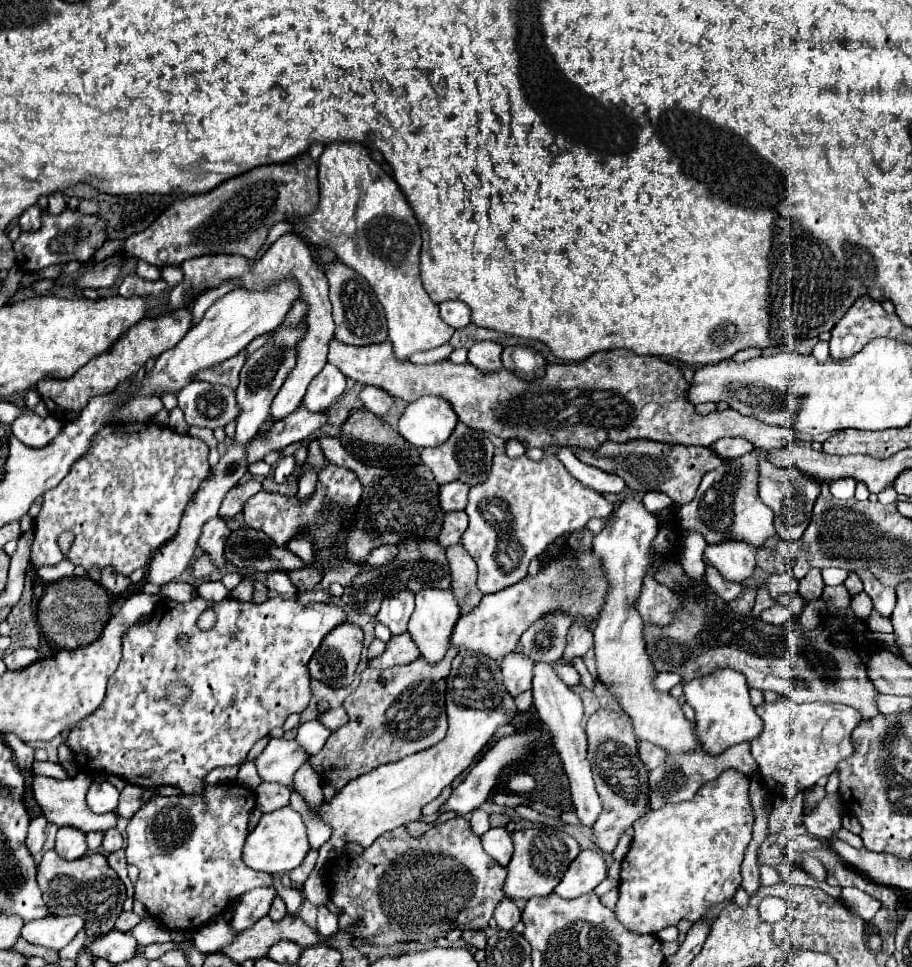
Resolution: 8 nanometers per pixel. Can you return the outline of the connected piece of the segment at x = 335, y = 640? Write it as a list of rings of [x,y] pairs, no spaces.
[[[342,624],[336,626],[320,644],[320,648],[314,652],[308,670],[310,676],[324,682],[330,688],[344,688],[354,680],[354,670],[356,664],[360,660],[360,652],[362,652],[362,630],[356,624]]]

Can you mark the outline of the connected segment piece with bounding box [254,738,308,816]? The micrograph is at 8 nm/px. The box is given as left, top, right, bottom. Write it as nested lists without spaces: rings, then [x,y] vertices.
[[[270,740],[268,746],[254,758],[258,776],[262,782],[276,782],[286,786],[292,796],[290,796],[290,806],[296,808],[302,816],[306,816],[306,806],[304,800],[300,798],[298,790],[294,790],[292,780],[294,772],[306,762],[306,752],[296,744],[296,740]]]

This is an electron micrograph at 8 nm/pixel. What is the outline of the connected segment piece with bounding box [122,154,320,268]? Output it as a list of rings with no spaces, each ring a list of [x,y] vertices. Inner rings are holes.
[[[302,154],[298,160],[288,164],[258,166],[246,174],[222,182],[206,194],[174,202],[144,232],[130,236],[122,254],[126,258],[146,260],[158,268],[172,264],[180,266],[184,260],[204,254],[236,254],[256,258],[262,254],[268,230],[274,224],[304,218],[316,212],[318,202],[318,168],[308,154]]]

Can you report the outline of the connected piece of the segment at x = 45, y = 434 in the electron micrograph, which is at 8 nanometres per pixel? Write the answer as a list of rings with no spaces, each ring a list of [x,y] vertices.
[[[24,406],[20,416],[12,422],[12,434],[30,448],[42,448],[46,446],[60,430],[62,424],[54,416],[38,416],[32,408]]]

